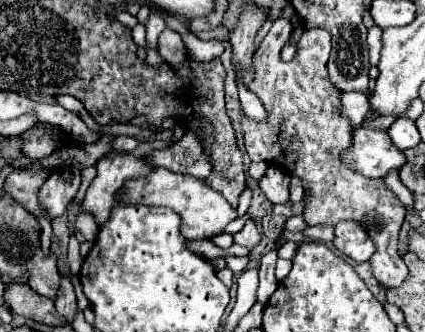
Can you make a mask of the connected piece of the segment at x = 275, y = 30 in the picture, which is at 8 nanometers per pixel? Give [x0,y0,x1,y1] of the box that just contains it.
[241,16,407,288]

